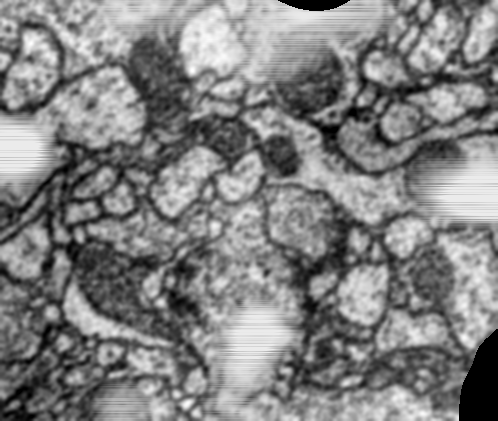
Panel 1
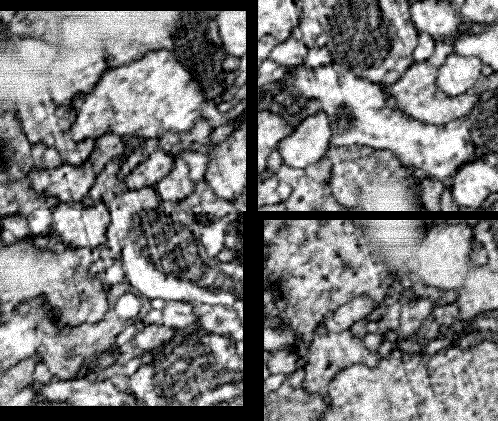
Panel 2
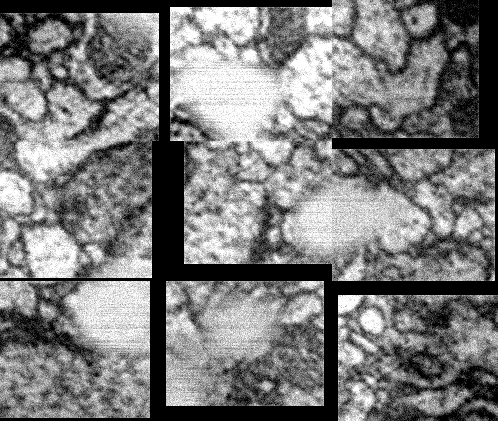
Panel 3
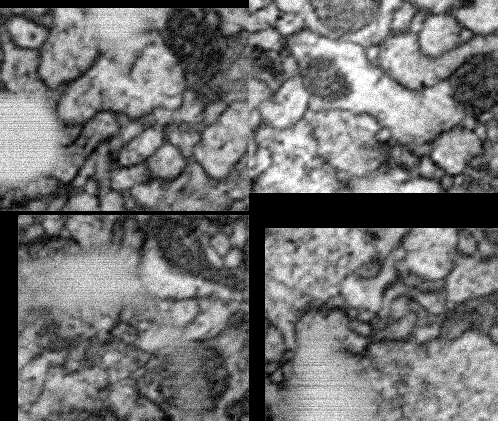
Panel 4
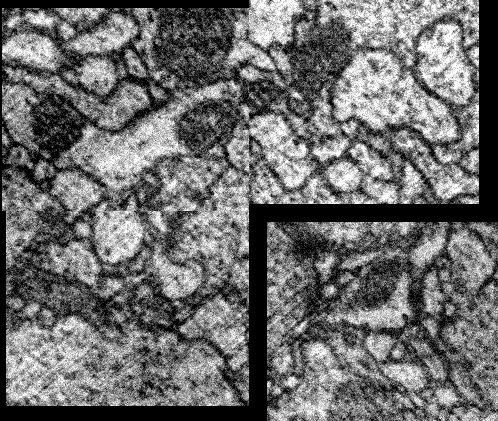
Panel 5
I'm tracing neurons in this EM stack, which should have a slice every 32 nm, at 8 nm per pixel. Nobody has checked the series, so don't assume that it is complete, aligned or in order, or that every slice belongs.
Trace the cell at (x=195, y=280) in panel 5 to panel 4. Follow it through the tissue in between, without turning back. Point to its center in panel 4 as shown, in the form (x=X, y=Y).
(x=355, y=294)

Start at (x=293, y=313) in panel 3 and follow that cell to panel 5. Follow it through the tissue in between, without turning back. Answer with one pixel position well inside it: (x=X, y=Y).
(x=378, y=345)

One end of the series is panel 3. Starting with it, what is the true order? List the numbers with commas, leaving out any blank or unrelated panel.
3, 2, 1, 4, 5

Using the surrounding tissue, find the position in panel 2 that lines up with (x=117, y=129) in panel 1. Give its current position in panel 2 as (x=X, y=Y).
(x=168, y=114)

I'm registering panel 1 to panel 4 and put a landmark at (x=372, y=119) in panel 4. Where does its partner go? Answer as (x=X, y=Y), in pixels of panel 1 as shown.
(x=327, y=199)

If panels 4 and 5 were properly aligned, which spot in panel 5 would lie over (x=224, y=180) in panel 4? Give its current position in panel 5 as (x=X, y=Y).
(x=286, y=191)

